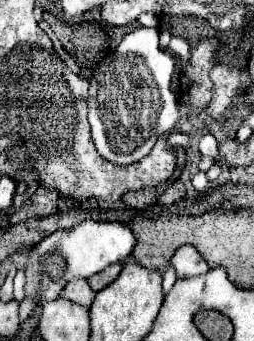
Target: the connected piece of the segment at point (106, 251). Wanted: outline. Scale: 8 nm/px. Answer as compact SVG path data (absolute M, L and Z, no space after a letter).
M83 221L73 229L55 231L29 251L25 267L25 295L39 307L53 299L59 299L63 287L71 279L75 277L87 279L113 263L121 263L127 255L131 255L135 243L137 239L133 231L121 223Z

